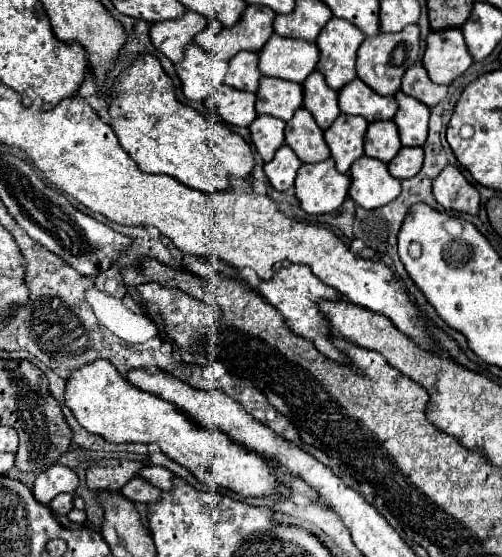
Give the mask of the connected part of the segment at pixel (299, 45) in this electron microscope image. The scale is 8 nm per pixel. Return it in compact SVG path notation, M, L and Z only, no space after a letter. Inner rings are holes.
M272 34L258 52L258 70L264 76L276 76L302 84L310 72L316 70L318 50L314 42L284 38Z

